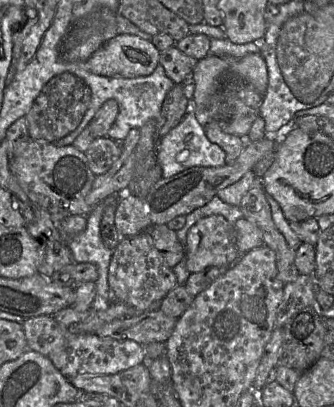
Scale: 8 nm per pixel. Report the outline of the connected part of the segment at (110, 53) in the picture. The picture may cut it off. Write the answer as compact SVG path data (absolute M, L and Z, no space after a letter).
M119 34L97 49L85 64L96 75L136 78L152 74L159 62L160 51L151 41Z

